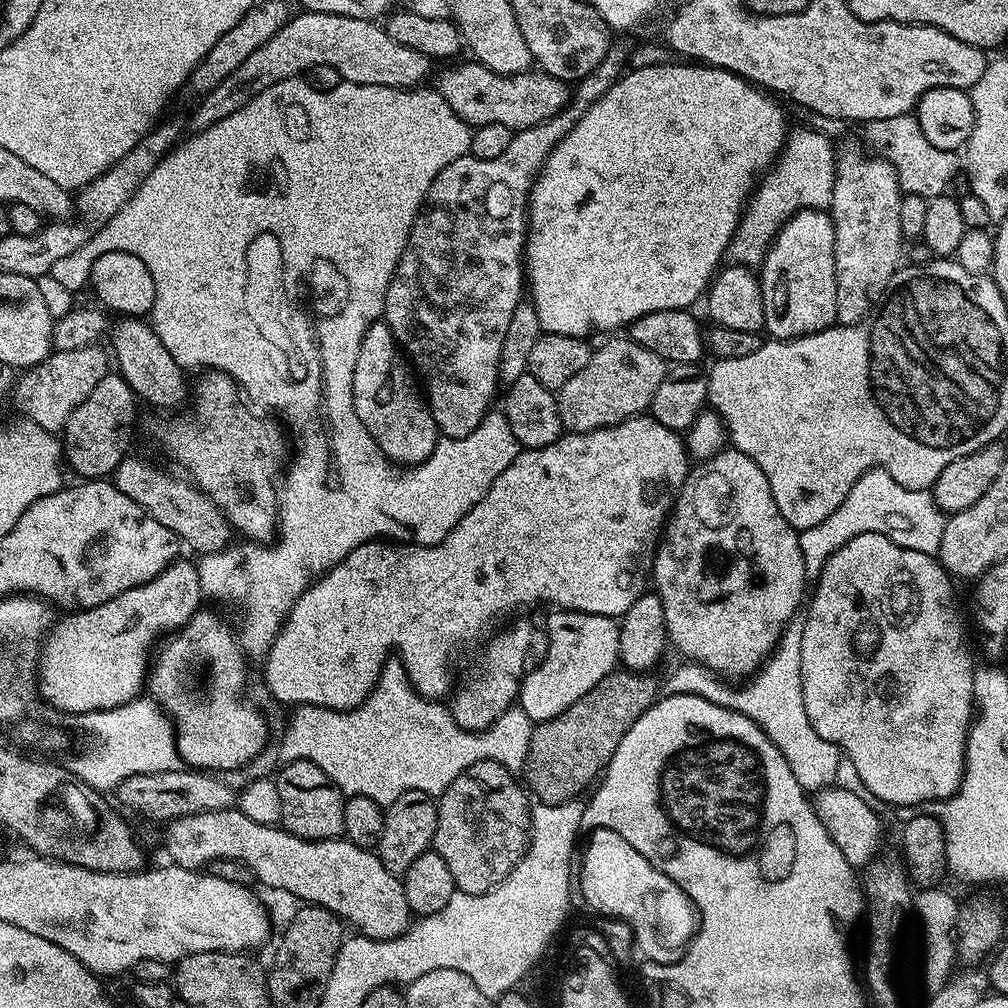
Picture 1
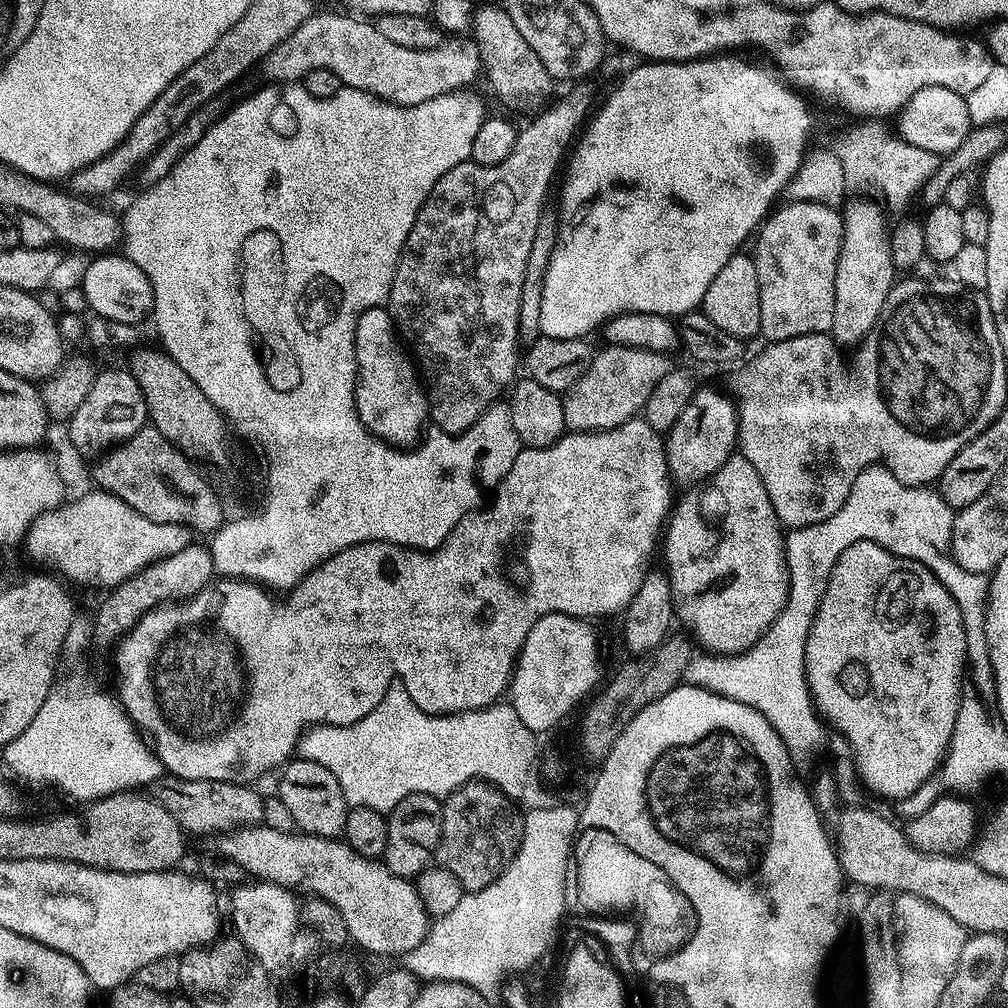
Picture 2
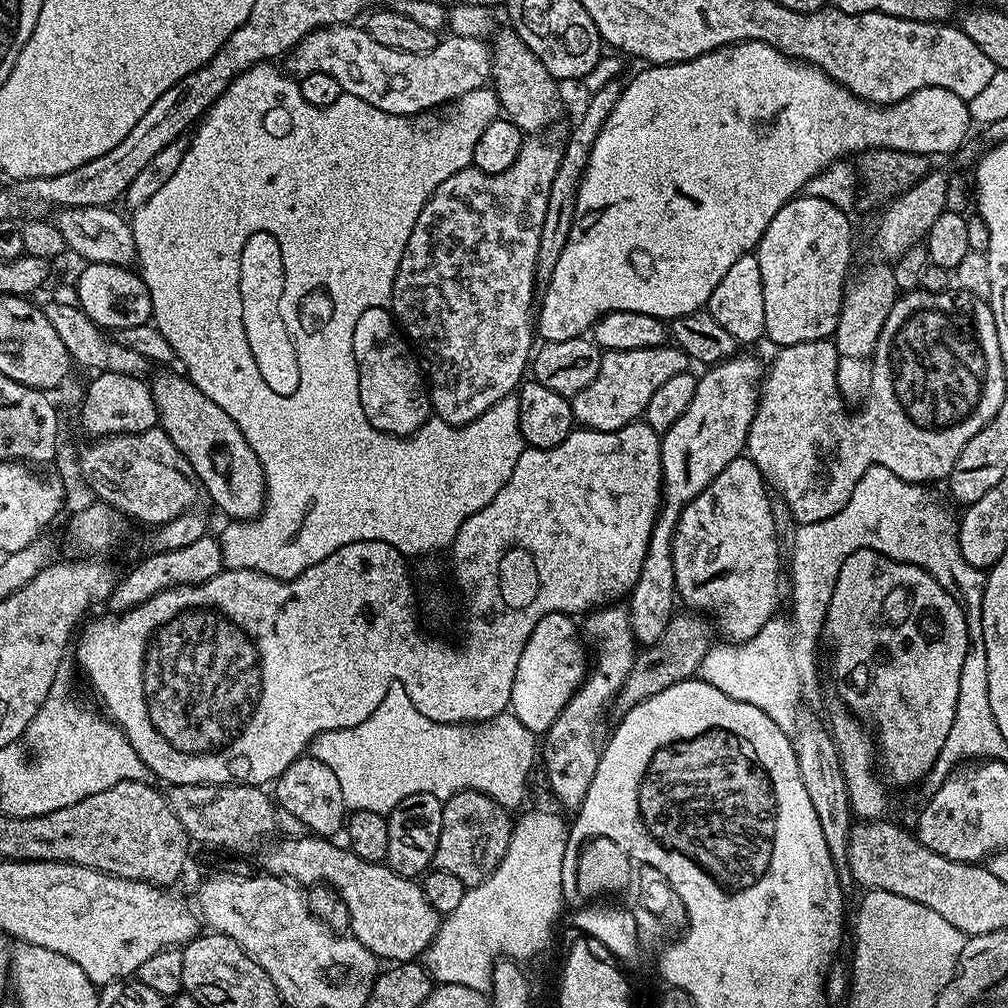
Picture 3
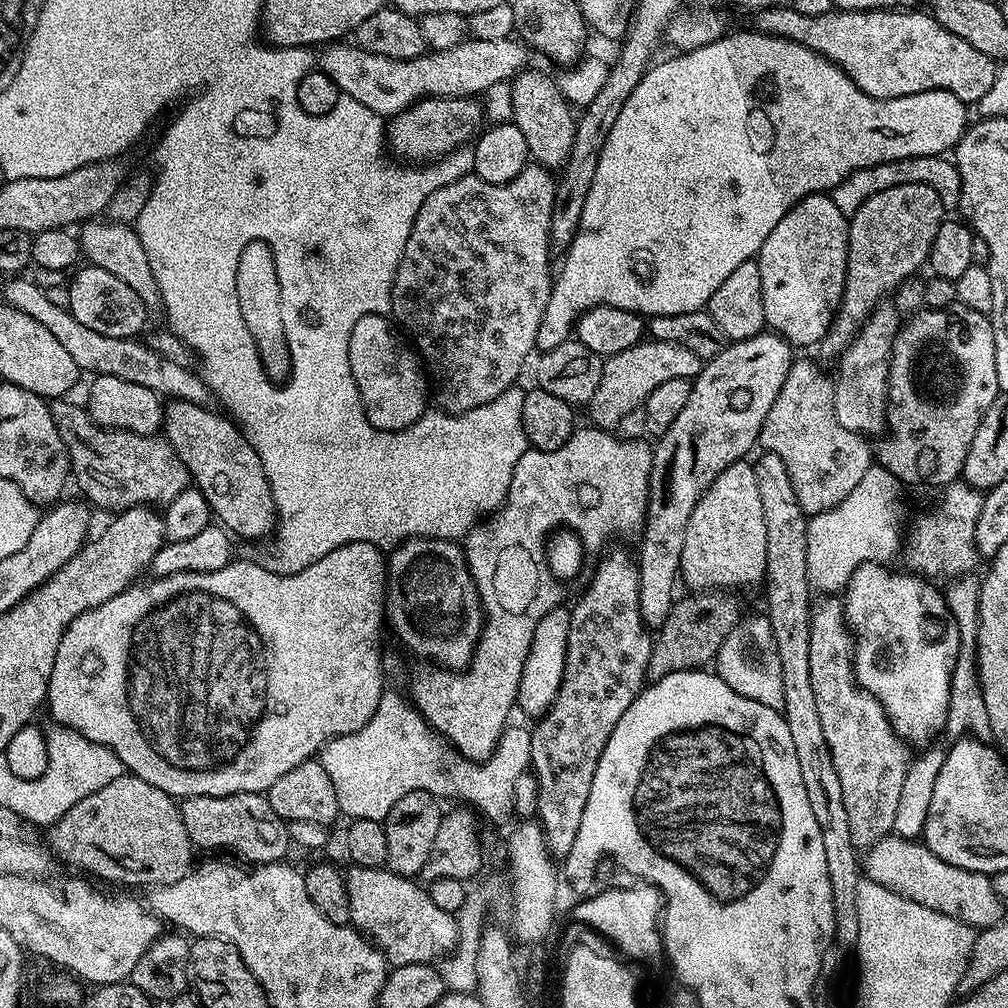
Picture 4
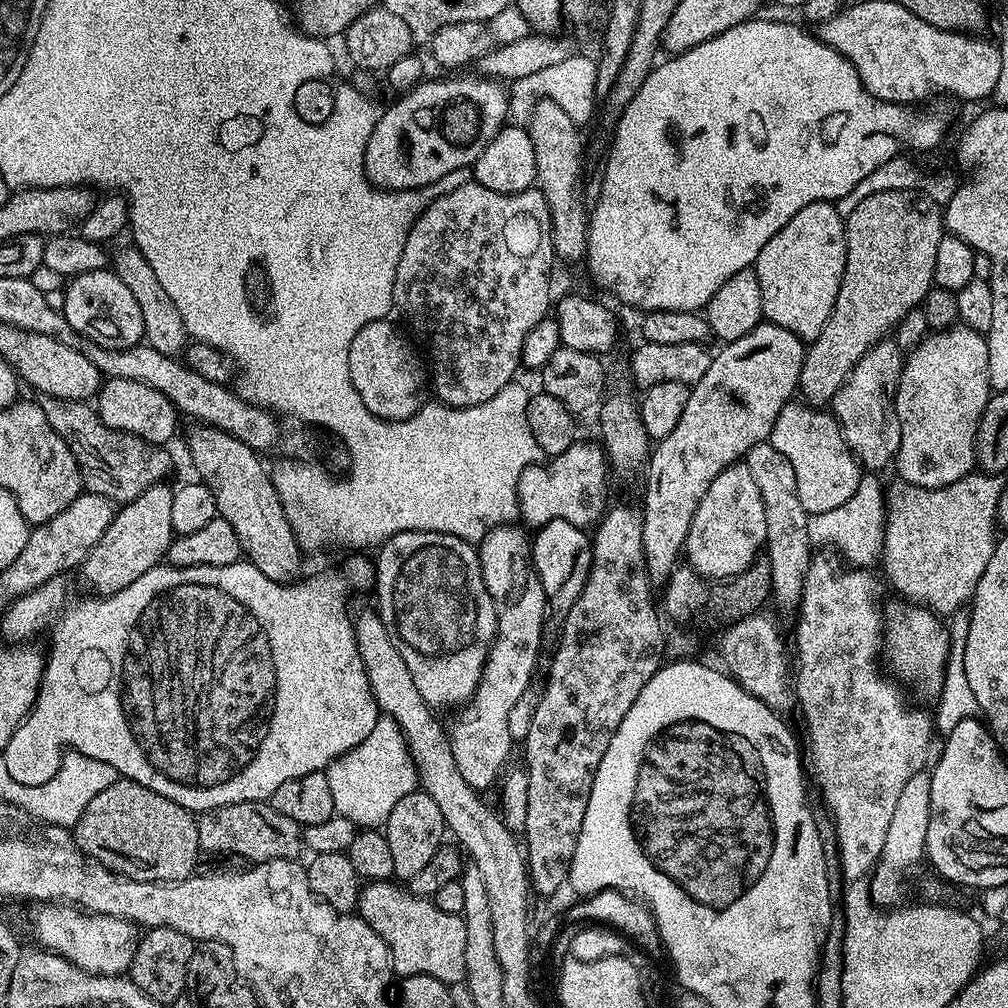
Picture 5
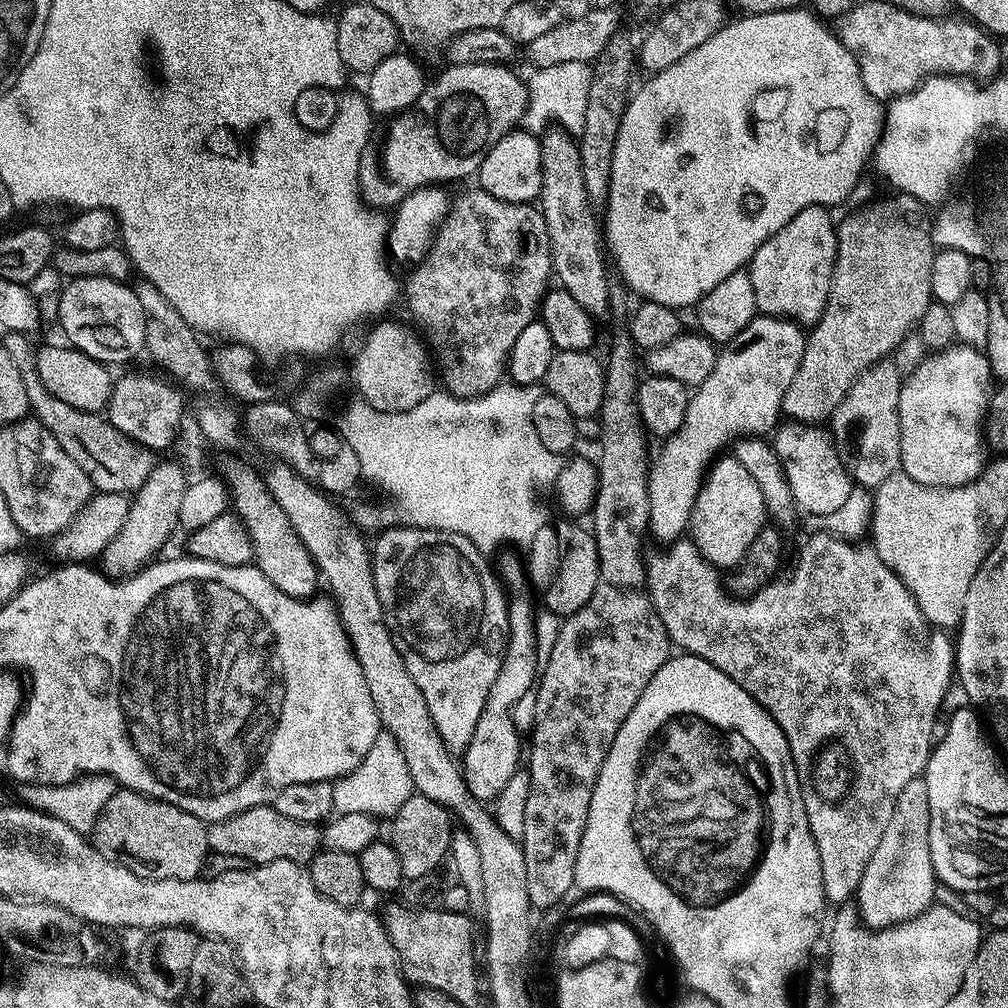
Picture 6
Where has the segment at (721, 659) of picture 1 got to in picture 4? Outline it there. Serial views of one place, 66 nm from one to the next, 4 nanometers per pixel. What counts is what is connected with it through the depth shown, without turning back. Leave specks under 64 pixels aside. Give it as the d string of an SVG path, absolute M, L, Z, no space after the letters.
M747 459L734 462L714 478L714 482L702 494L690 522L686 522L686 542L682 546L680 576L692 590L712 590L719 586L728 590L732 584L756 584L764 579L767 568L766 521L763 517L762 503L758 494L757 479L753 465Z

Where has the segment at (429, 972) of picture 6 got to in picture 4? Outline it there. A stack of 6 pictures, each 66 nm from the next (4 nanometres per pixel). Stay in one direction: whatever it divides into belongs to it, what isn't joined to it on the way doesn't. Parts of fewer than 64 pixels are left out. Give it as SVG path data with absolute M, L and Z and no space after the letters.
M352 866L349 869L346 879L352 907L351 923L357 932L363 932L380 949L392 968L432 964L455 952L460 938L457 917L439 909L431 900L427 887L421 886L415 879L389 872L387 867Z

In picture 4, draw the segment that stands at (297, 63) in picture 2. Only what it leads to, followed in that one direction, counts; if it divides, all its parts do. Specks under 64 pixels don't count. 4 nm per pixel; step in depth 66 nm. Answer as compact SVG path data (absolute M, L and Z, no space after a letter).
M466 38L461 44L441 52L428 50L413 60L395 60L367 52L355 43L346 43L332 42L323 49L325 52L320 56L319 71L325 72L339 86L343 95L362 102L362 106L385 118L405 112L410 105L426 96L479 97L487 93L490 86L503 80L511 81L527 65L524 63L528 60L529 52L516 38L498 42Z

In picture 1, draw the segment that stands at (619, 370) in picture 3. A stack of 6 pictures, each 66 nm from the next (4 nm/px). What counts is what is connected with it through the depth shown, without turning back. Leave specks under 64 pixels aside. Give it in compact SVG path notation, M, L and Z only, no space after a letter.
M616 334L599 349L593 351L591 358L556 392L556 405L560 415L560 423L568 432L592 432L595 428L609 428L612 424L621 424L631 416L647 413L652 406L654 390L662 386L666 375L666 362L658 354L646 350L641 344L635 344L624 334Z

